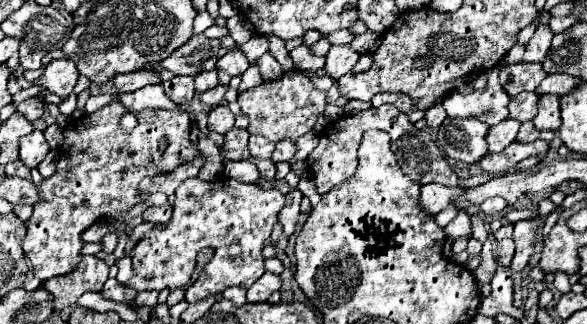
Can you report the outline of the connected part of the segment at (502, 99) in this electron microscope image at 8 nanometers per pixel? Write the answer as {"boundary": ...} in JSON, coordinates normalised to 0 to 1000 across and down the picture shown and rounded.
{"boundary":[[[843,204],[830,222],[830,265],[823,284],[802,284],[785,296],[782,284],[765,284],[755,309],[761,358],[816,358],[826,383],[840,389],[867,358],[864,346],[867,296],[850,259],[850,210]]]}

